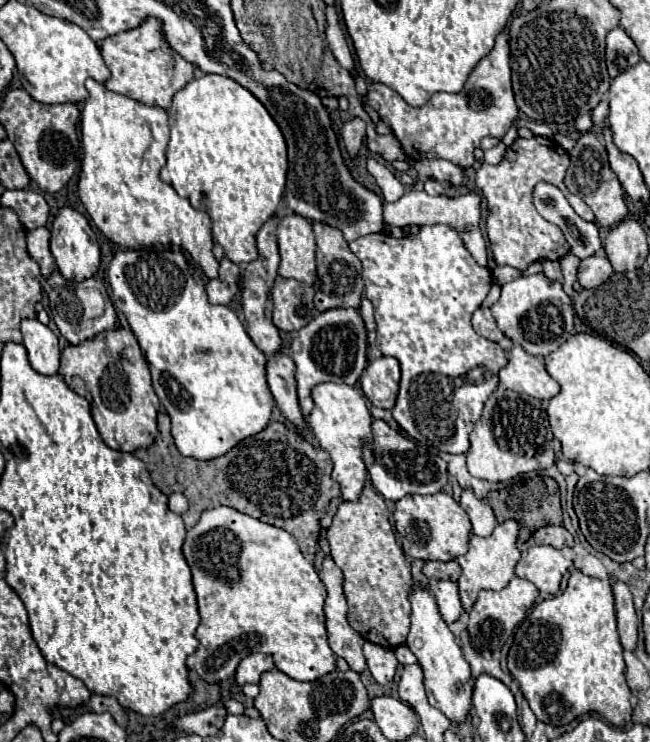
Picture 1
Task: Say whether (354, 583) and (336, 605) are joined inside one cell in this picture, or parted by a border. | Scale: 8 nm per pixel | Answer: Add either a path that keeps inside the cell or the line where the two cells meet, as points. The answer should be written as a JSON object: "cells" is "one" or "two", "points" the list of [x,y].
{"cells":"two","points":[[330,557],[333,558],[333,561],[343,572],[343,589],[347,600],[347,619],[349,625],[355,631],[358,631],[366,641]]}

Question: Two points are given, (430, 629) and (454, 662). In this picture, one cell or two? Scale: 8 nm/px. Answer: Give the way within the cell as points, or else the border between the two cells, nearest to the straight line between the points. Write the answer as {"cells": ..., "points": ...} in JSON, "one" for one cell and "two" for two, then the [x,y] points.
{"cells":"one","points":[[442,645]]}

